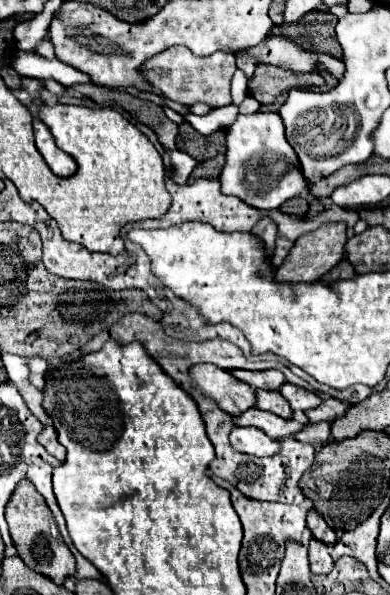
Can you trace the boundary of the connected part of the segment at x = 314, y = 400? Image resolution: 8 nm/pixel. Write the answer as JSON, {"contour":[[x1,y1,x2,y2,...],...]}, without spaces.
{"contour":[[285,382,279,392,287,398,287,402,291,402,291,408,293,410,309,410,309,408,315,408,321,404,321,398,315,394,315,392,309,392,305,388,299,388,295,384,289,384]]}

